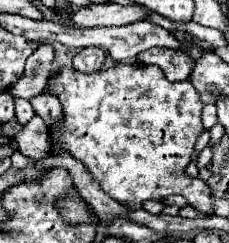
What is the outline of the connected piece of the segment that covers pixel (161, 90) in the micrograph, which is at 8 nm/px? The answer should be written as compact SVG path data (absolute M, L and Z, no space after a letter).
M116 63L98 73L80 73L72 67L60 67L54 77L48 79L46 93L58 97L62 103L62 119L48 129L50 155L70 153L88 169L106 195L132 211L142 209L142 203L148 199L164 201L170 195L182 195L194 209L212 213L208 183L186 175L186 165L192 159L194 145L204 131L204 125L200 123L204 103L190 81L170 83L160 67L142 63Z

